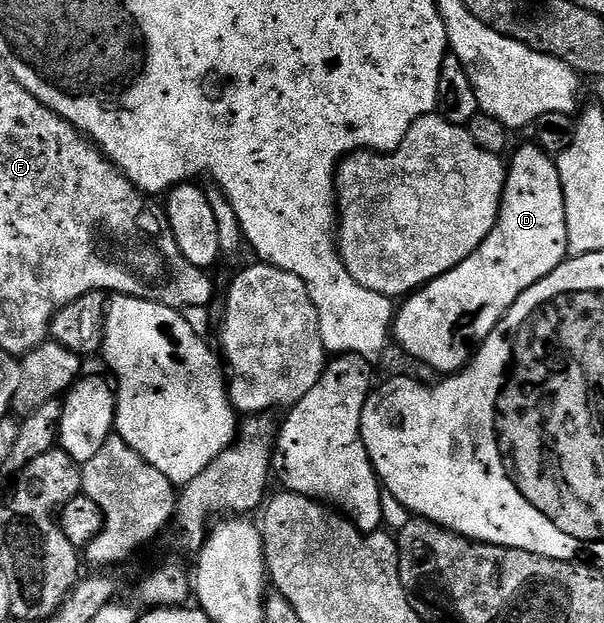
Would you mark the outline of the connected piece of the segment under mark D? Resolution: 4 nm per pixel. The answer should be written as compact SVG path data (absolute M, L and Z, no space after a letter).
M535 145L529 147L520 147L516 152L513 150L512 163L507 164L506 174L504 177L504 196L500 202L500 216L494 225L494 229L486 237L486 241L482 241L482 245L478 245L478 249L474 249L474 253L470 253L470 257L466 257L466 261L462 261L454 269L450 269L442 277L438 277L434 281L430 281L426 286L418 291L413 291L411 295L403 300L404 303L399 304L398 310L394 315L394 339L400 342L400 347L412 359L417 359L420 363L425 363L432 371L444 371L440 373L455 373L464 370L468 366L474 352L484 342L484 338L500 324L500 318L508 312L514 305L514 301L518 301L518 297L522 293L526 293L526 289L530 289L530 285L534 285L538 281L542 281L542 277L546 277L554 269L558 269L565 259L569 258L567 243L567 221L566 207L564 205L562 183L559 181L559 171L557 168L557 160L551 155L547 155L542 148Z

